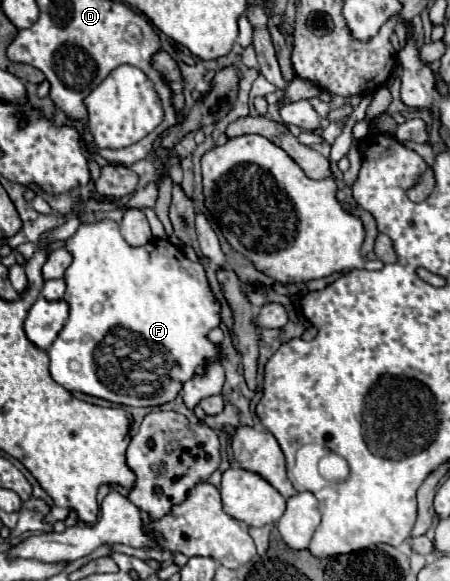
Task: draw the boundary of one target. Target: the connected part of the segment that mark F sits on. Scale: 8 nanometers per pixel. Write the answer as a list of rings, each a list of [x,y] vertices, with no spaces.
[[[101,220],[101,222],[95,222],[95,224],[81,224],[79,230],[67,240],[65,246],[73,256],[73,262],[69,266],[69,276],[65,278],[65,282],[67,282],[65,300],[69,304],[69,318],[67,318],[63,330],[59,332],[57,340],[47,350],[49,360],[51,360],[51,378],[57,384],[61,384],[67,390],[77,390],[77,392],[97,396],[97,398],[103,398],[103,400],[109,400],[109,402],[115,402],[115,404],[123,404],[123,406],[161,406],[161,404],[173,402],[179,396],[183,384],[193,380],[195,376],[203,374],[211,362],[223,360],[221,346],[213,344],[207,338],[207,334],[221,324],[221,302],[217,300],[217,296],[211,290],[205,268],[197,262],[191,262],[175,244],[171,244],[169,240],[153,238],[145,246],[129,246],[125,242],[125,238],[121,236],[117,222]]]

